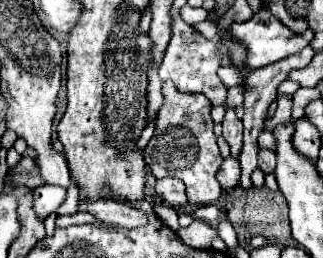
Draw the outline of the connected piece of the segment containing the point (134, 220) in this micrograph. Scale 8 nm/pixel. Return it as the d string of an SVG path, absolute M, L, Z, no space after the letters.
M81 198L79 200L79 210L91 212L99 220L117 224L121 228L137 228L137 226L147 224L147 220L149 220L149 214L147 212L137 210L133 206L127 206L127 204L121 204L121 202L113 202L113 200L87 202L85 198Z

